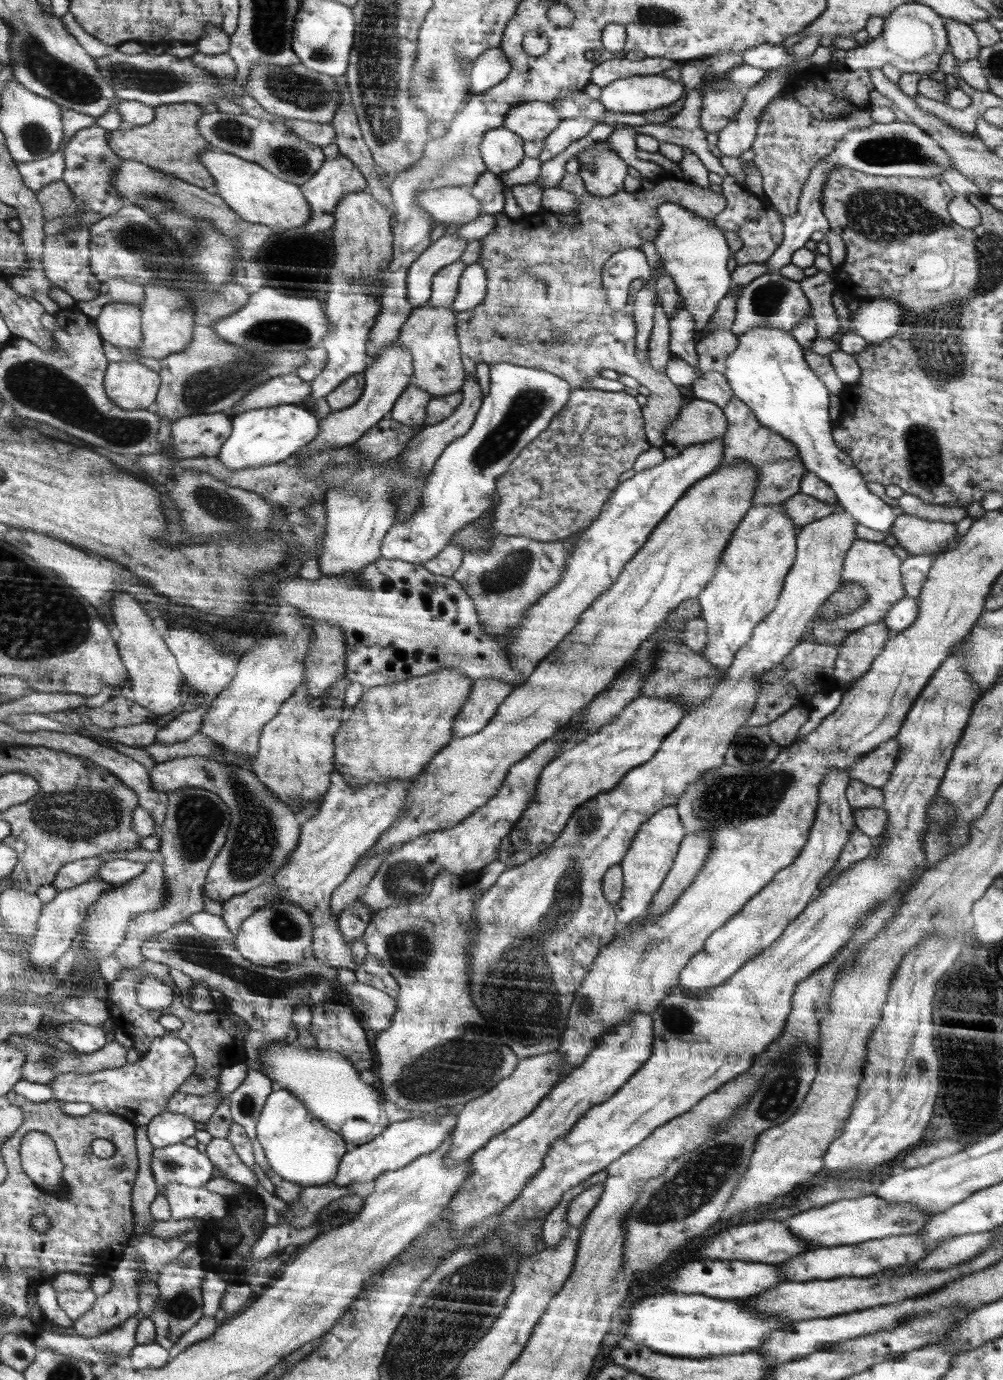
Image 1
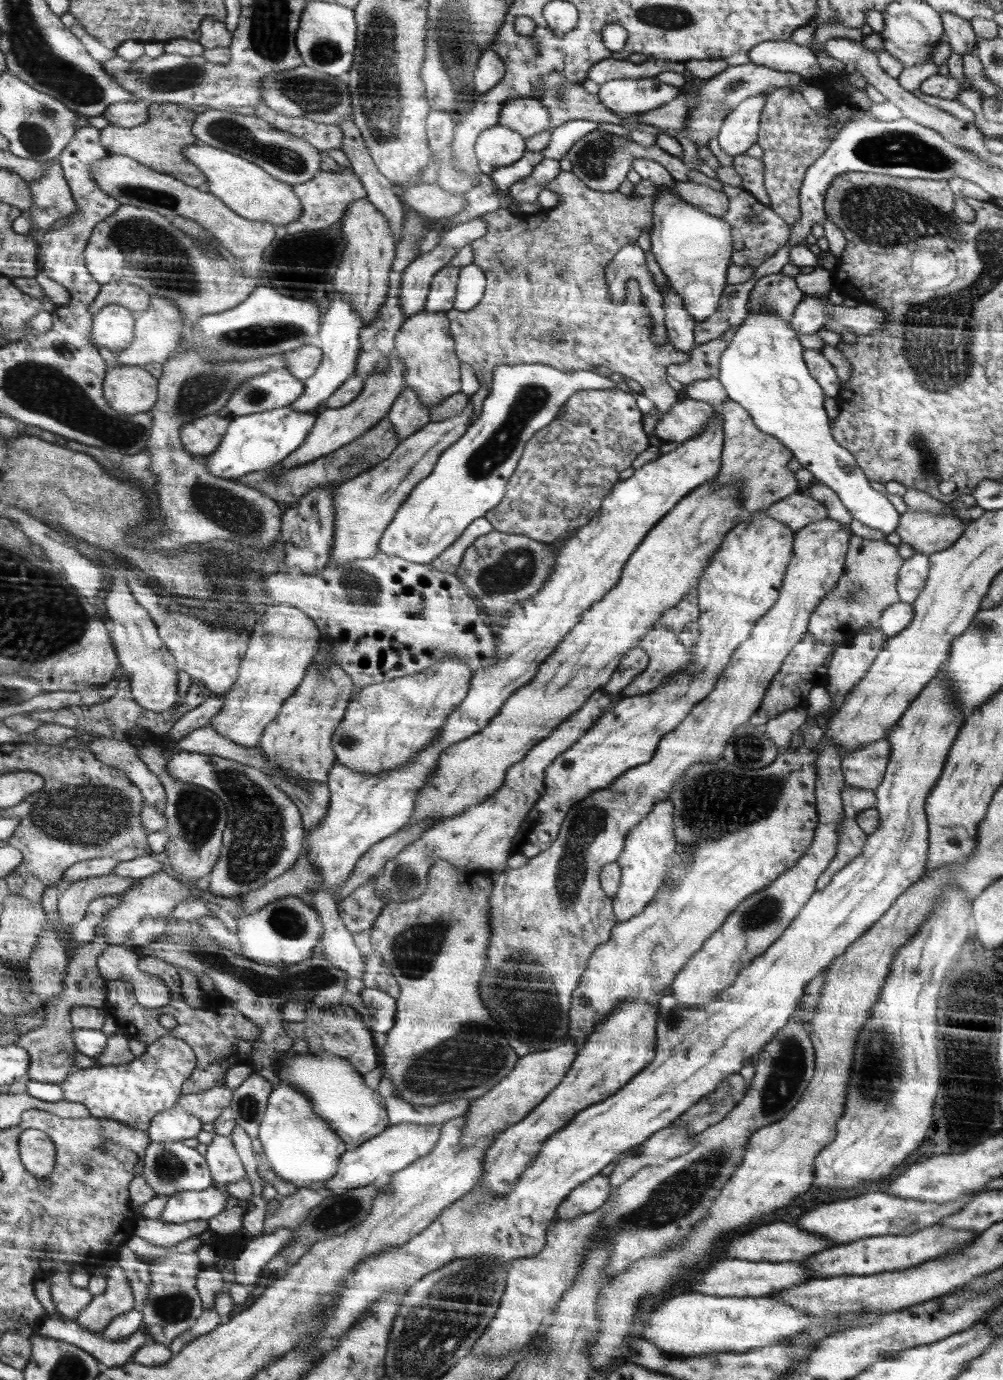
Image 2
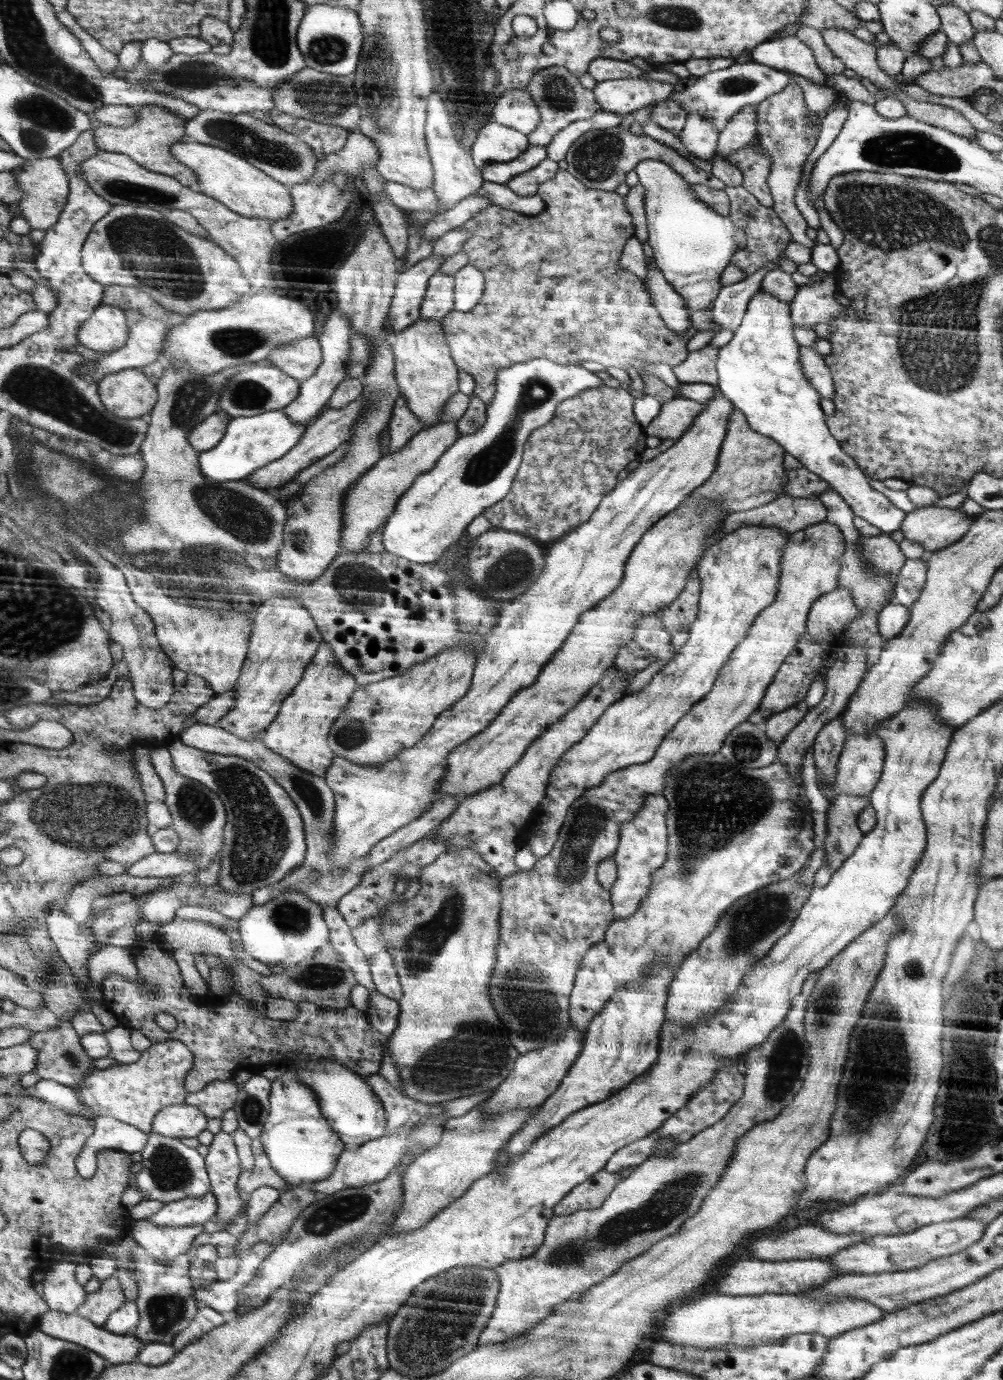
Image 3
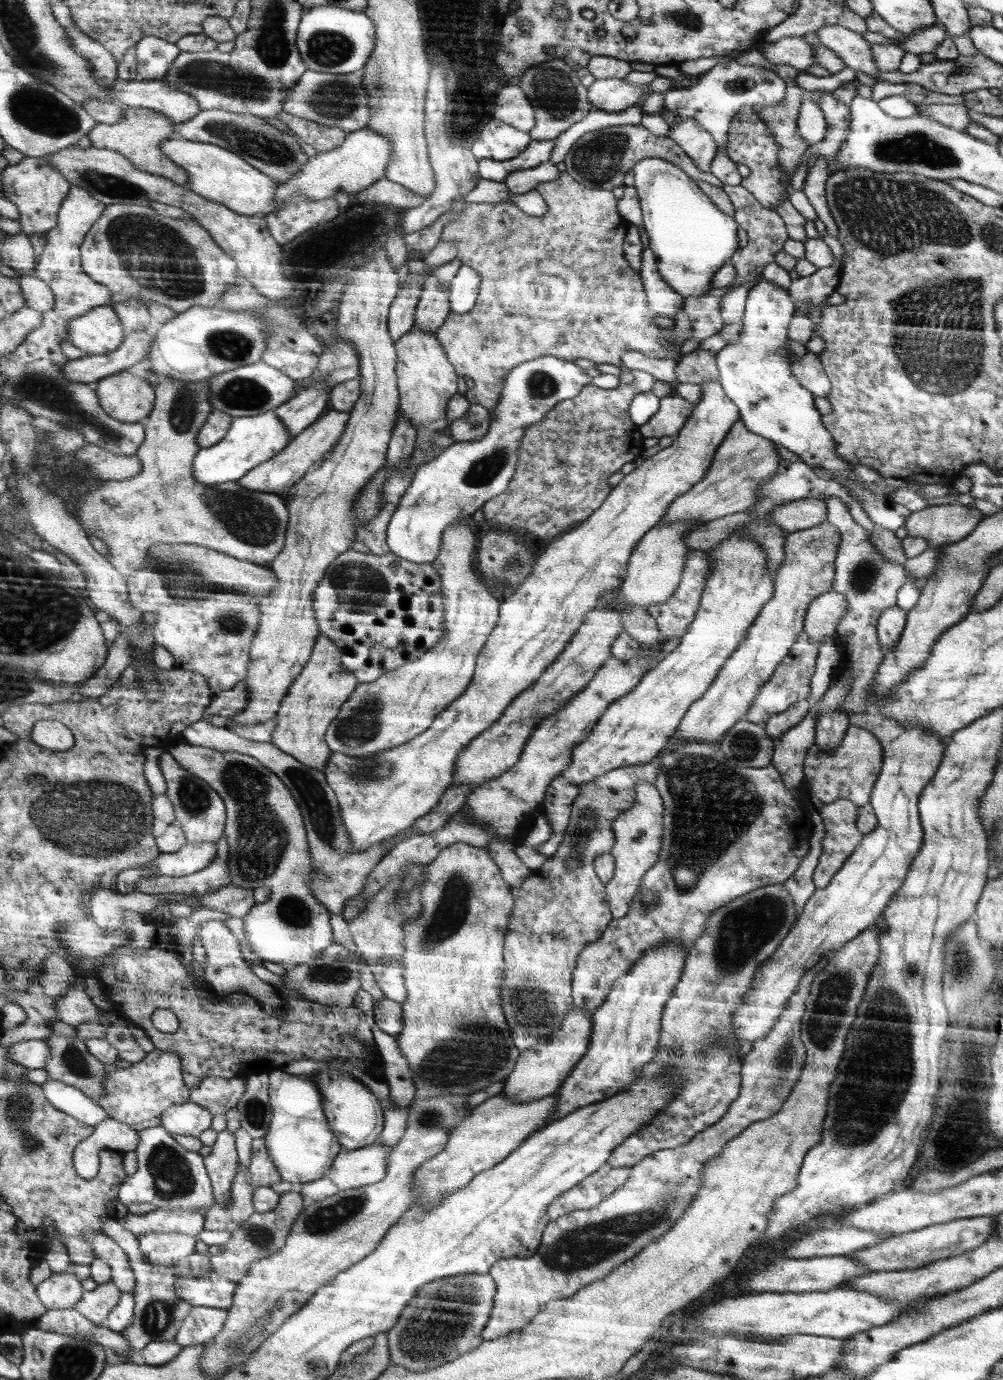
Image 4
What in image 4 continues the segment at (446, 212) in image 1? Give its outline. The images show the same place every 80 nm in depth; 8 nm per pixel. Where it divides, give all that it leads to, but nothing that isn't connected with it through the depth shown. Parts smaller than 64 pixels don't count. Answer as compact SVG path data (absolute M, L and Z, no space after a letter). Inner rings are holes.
M386 178L378 180L355 195L356 203L380 203L398 206L404 209L417 208L427 198L414 194L401 184L392 182Z

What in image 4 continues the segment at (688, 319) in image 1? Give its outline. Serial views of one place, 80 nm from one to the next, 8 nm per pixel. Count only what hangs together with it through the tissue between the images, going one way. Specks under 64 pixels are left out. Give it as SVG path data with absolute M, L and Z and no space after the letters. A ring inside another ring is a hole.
M642 250L640 276L647 291L648 310L654 316L668 317L675 320L676 313L682 309L684 297L668 286L658 274L657 261L652 250Z

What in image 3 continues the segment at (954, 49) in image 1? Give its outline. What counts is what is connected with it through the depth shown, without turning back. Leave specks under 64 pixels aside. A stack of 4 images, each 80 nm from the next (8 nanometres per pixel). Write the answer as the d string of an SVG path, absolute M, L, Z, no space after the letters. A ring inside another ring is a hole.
M953 2L936 3L937 13L941 20L941 28L947 41L954 45L962 45L973 41L975 34L969 15Z

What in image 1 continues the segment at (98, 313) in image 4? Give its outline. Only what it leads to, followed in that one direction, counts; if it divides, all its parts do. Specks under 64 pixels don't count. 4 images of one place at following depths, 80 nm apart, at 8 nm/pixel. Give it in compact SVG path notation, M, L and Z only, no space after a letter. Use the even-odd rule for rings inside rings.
M110 303L102 307L95 319L104 340L127 351L143 343L142 316L138 305Z

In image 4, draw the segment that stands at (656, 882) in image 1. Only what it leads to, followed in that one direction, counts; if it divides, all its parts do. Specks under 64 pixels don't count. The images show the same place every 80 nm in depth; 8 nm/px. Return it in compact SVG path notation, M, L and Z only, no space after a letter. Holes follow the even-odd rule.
M646 781L638 783L638 795L632 811L624 812L614 822L615 843L609 853L615 858L614 878L606 884L607 899L610 901L614 918L624 918L631 910L631 903L638 894L643 876L659 863L663 837L664 805L659 790Z

